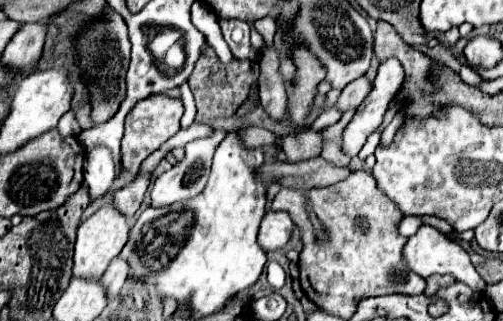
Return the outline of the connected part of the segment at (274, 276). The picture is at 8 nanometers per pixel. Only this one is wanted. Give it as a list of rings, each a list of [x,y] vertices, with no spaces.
[[[270,263],[267,267],[267,280],[269,284],[275,288],[280,289],[285,284],[286,273],[279,264]]]

